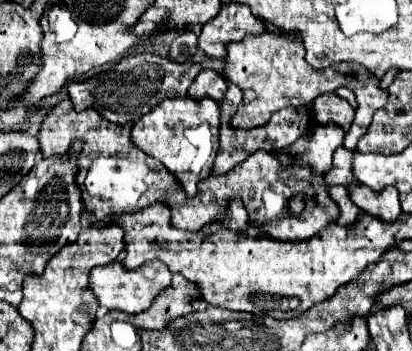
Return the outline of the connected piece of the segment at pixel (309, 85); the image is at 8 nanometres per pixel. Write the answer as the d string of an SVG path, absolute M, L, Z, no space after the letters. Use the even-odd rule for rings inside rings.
M263 33L259 37L245 37L243 41L227 43L227 57L223 75L229 83L235 83L243 91L241 113L235 113L229 121L235 129L253 129L269 121L269 117L283 107L307 107L315 101L315 97L323 93L331 93L337 87L349 87L357 97L357 111L353 123L367 129L371 125L371 117L377 109L381 109L387 101L387 91L379 89L379 81L359 67L357 73L341 73L333 67L329 69L313 69L305 61L303 43L295 35L285 33ZM364 117L365 119L358 119Z

